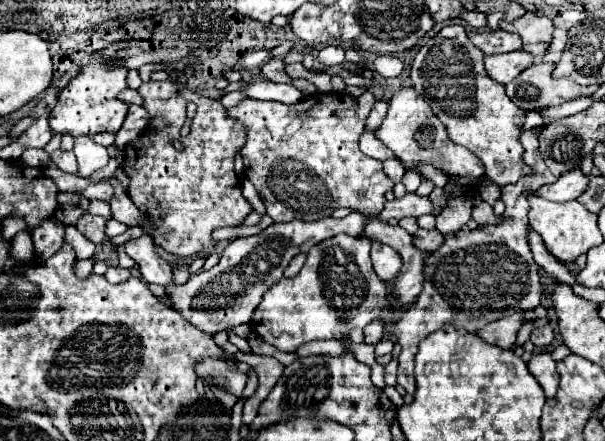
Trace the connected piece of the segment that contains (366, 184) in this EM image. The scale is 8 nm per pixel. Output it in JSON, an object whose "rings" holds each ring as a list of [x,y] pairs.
{"rings":[[[346,92],[332,94],[312,94],[300,100],[300,104],[288,106],[280,102],[264,102],[246,98],[238,106],[228,108],[228,116],[236,118],[246,126],[246,144],[240,154],[244,160],[244,176],[258,190],[266,214],[274,222],[290,222],[290,220],[320,220],[332,214],[332,208],[352,208],[364,214],[376,214],[384,208],[386,192],[394,188],[394,180],[388,178],[382,170],[382,162],[374,160],[360,152],[358,138],[364,132],[366,118],[374,106],[372,92],[364,92],[354,98]]]}

